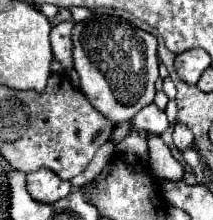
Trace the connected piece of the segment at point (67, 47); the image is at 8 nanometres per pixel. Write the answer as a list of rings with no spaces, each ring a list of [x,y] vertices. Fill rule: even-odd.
[[[65,21],[65,23],[59,23],[53,27],[51,31],[51,47],[53,47],[53,53],[55,53],[55,59],[59,59],[67,69],[71,69],[71,49],[73,49],[73,43],[69,41],[69,31],[73,29],[73,21]]]

